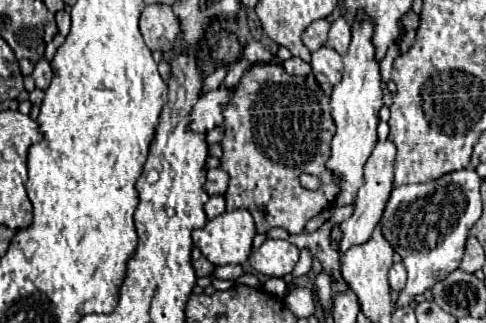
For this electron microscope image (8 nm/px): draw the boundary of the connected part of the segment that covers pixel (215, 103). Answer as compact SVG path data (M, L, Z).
M214 89L208 91L208 95L202 95L198 103L190 111L190 129L196 133L206 133L216 127L216 117L218 121L222 119L222 109L228 103L232 91L228 89Z

